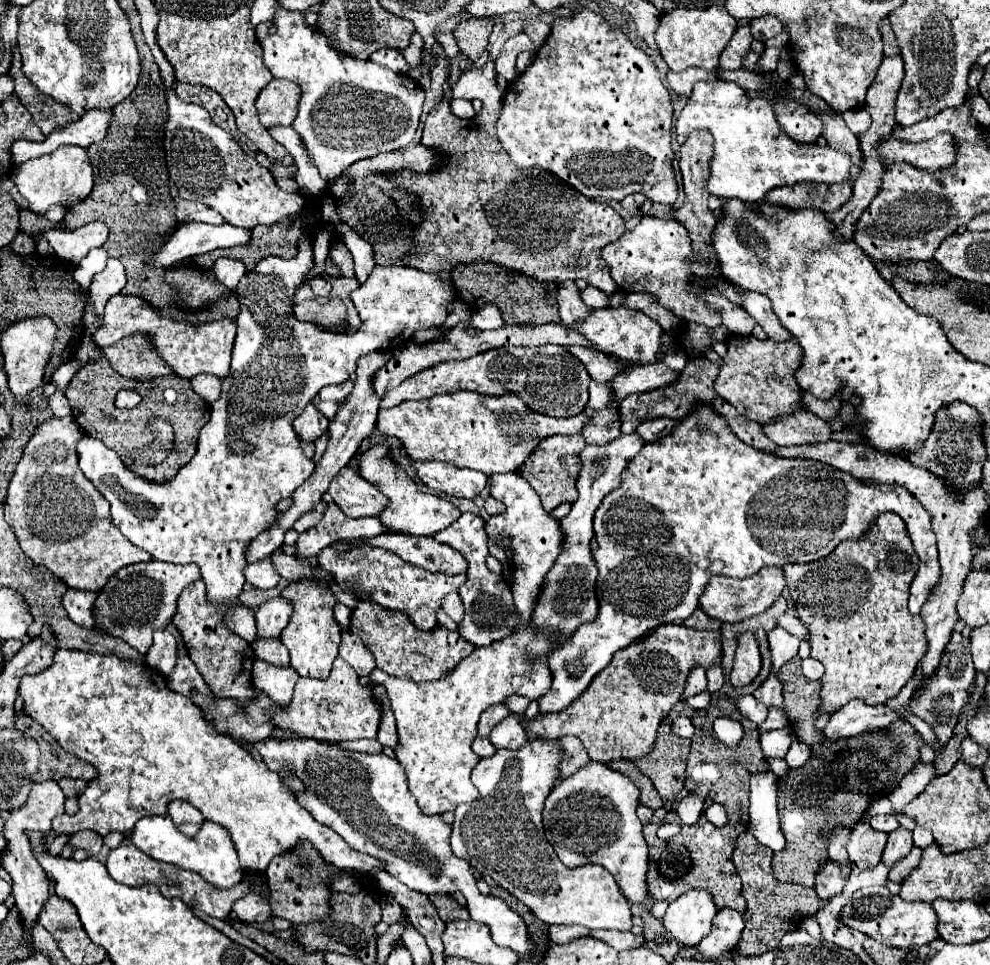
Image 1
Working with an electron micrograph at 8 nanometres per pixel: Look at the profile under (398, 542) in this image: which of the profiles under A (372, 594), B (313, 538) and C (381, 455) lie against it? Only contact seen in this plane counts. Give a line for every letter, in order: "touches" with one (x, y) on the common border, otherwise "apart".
A: touches (412, 563)
B: touches (377, 535)
C: touches (410, 534)

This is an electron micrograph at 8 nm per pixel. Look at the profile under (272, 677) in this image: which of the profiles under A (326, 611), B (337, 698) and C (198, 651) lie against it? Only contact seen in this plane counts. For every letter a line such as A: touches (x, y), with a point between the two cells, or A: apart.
A: touches (294, 670)
B: touches (273, 699)
C: touches (251, 673)

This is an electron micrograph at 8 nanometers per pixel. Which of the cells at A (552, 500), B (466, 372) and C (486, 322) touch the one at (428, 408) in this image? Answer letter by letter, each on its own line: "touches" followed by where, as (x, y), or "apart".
A: touches (543, 439)
B: touches (486, 395)
C: apart

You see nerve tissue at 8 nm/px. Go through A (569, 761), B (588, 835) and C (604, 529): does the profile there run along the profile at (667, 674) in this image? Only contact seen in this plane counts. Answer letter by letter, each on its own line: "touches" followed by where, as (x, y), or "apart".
A: touches (580, 741)
B: touches (598, 760)
C: touches (608, 664)

